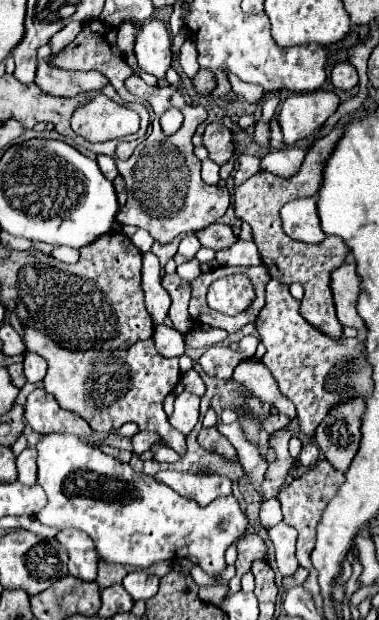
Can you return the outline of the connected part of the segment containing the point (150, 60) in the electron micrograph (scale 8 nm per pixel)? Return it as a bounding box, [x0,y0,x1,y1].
[129,18,171,82]

